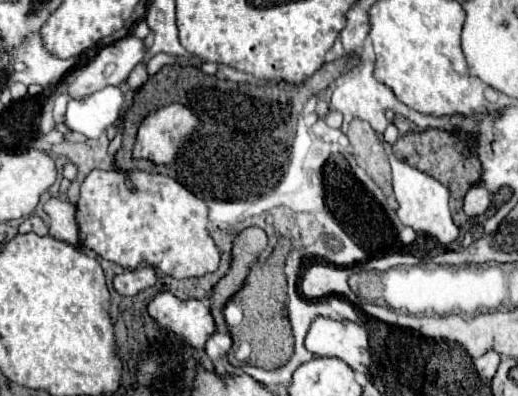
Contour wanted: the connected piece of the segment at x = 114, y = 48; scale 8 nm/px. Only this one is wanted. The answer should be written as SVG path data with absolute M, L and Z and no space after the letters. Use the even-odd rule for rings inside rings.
M126 35L126 37L122 37L122 39L118 39L118 41L110 43L110 45L104 45L90 65L86 65L84 69L74 71L74 73L70 75L70 79L68 79L68 91L62 93L62 95L58 95L56 101L54 101L54 121L56 121L56 123L64 123L64 113L66 113L66 103L68 103L68 99L82 99L82 97L86 97L88 93L98 91L98 89L102 89L102 87L106 87L106 85L120 85L120 83L124 83L124 81L128 79L130 71L132 71L138 63L144 61L146 53L148 53L148 49L146 49L146 45L144 45L144 39L138 39L138 37L134 37L134 35Z

